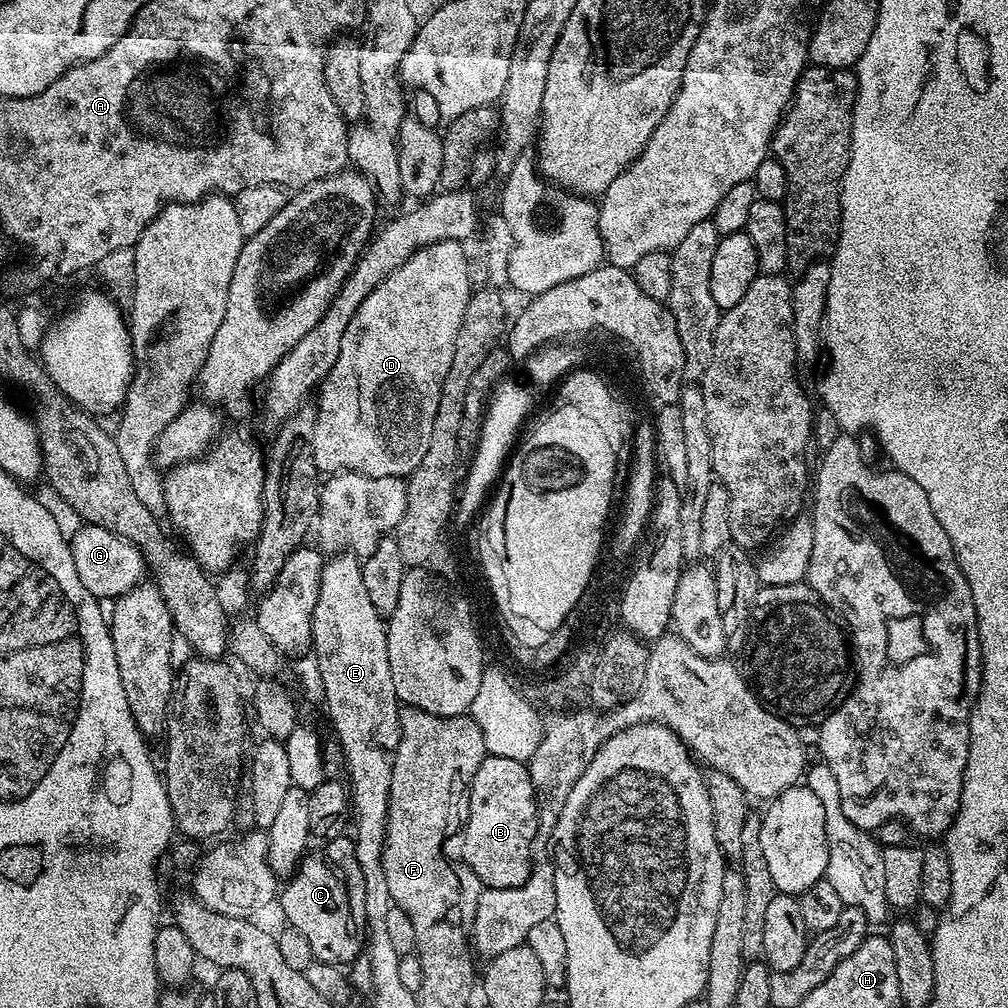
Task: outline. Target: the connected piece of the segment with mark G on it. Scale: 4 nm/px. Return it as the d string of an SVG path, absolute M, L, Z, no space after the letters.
M81 525L79 531L71 537L70 543L78 578L96 599L116 599L117 596L123 596L145 577L143 574L146 574L146 565L140 550L104 527Z

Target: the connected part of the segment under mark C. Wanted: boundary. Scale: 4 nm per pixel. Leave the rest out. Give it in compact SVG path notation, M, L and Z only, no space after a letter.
M341 834L329 844L313 847L287 883L279 893L278 905L288 919L287 927L298 930L298 934L303 934L306 942L310 942L313 961L351 965L366 944L366 894L362 870L354 854L353 837Z

